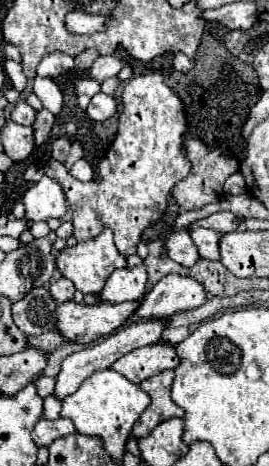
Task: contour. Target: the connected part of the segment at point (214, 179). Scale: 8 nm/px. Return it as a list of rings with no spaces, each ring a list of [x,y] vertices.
[[[188,139],[186,151],[188,151],[188,159],[192,163],[192,171],[184,181],[176,183],[176,187],[172,189],[172,197],[184,209],[200,209],[222,197],[222,185],[232,173],[238,171],[238,161],[228,157],[222,147],[206,147],[200,139]]]

